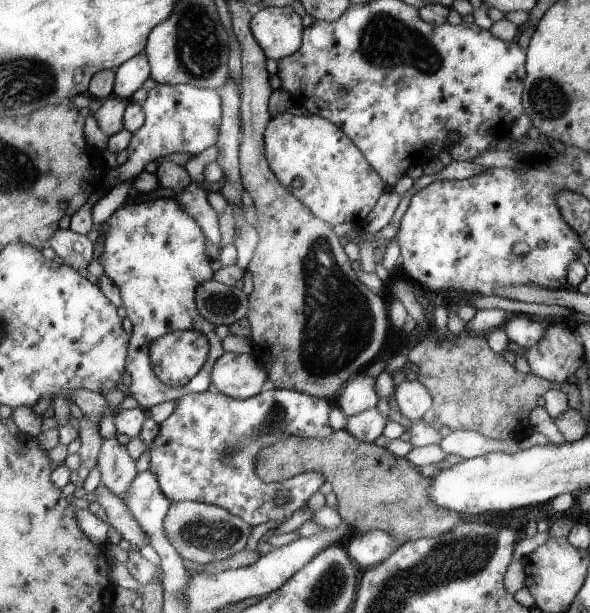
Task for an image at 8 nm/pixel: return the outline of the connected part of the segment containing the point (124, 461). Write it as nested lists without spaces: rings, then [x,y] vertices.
[[[116,438],[105,439],[97,465],[101,473],[101,485],[126,502],[129,486],[139,474],[136,460],[130,456],[126,446]]]

